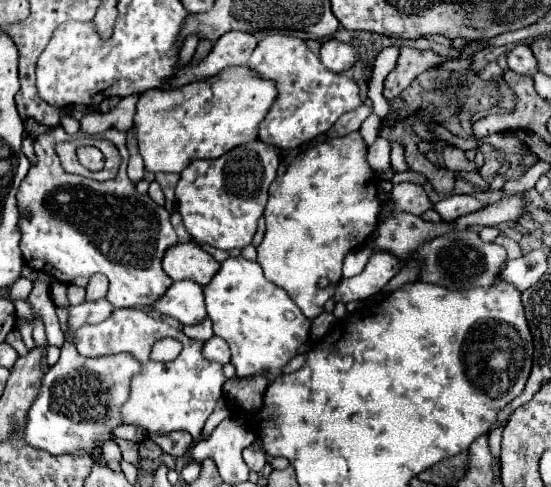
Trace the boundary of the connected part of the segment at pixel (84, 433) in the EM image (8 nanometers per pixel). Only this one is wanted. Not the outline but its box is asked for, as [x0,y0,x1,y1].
[24,340,140,454]

